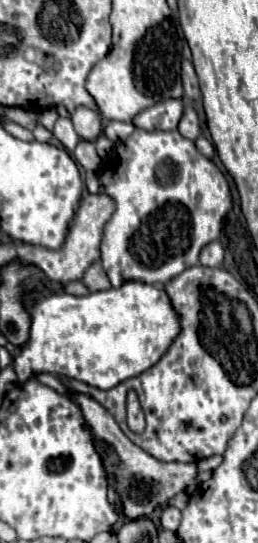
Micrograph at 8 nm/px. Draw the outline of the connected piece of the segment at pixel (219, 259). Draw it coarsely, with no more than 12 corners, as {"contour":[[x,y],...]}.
{"contour":[[221,242],[207,244],[201,250],[203,266],[221,266],[225,258]]}

